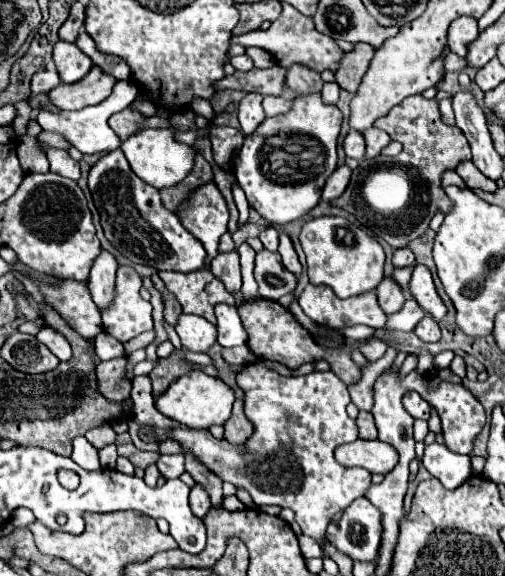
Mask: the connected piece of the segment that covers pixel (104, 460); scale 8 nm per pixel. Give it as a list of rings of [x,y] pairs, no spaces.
[[[115,444],[101,448],[99,450],[99,460],[101,460],[101,468],[115,468],[115,460],[117,460]]]

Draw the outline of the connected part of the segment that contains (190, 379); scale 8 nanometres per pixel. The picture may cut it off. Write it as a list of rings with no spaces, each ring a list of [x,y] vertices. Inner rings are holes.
[[[193,368],[191,372],[179,376],[161,396],[155,396],[155,408],[167,416],[169,420],[175,420],[179,424],[185,424],[189,428],[209,428],[211,424],[225,424],[231,416],[231,406],[235,402],[233,390],[223,384],[221,380],[207,376],[203,370]]]

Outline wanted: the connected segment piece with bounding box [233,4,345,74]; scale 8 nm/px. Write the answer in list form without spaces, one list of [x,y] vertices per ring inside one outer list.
[[[283,4],[283,12],[281,16],[271,22],[271,26],[267,30],[253,30],[253,32],[247,32],[243,36],[233,36],[233,44],[243,44],[243,46],[257,46],[257,48],[263,48],[267,50],[271,56],[275,56],[277,64],[283,66],[283,68],[291,68],[293,64],[301,64],[301,66],[307,66],[315,72],[323,72],[323,70],[331,70],[331,72],[337,72],[339,68],[339,62],[341,58],[345,56],[345,52],[337,46],[337,42],[329,36],[323,36],[321,32],[315,30],[315,24],[313,24],[313,18],[307,18],[303,16],[301,12],[297,12],[295,8],[291,8],[289,4]]]

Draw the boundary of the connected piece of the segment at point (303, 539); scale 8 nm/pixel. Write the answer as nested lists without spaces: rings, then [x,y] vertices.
[[[298,536],[298,542],[301,553],[305,559],[311,559],[313,556],[319,556],[321,558],[321,550],[319,550],[319,544],[315,540],[311,540],[309,536]]]

